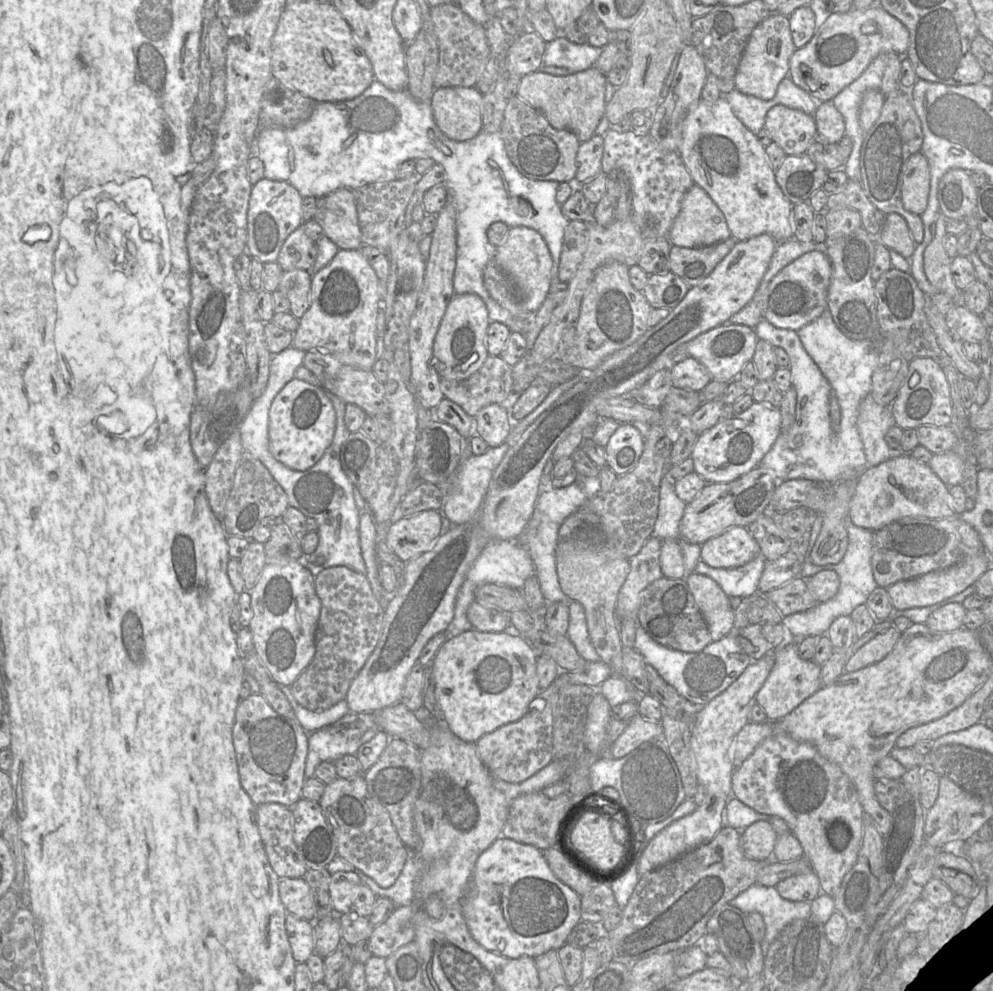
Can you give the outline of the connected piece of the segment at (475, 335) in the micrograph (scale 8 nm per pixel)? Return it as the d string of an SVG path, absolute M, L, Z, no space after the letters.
M474 293L455 294L440 322L433 344L432 364L441 378L463 380L475 373L488 357L486 345L490 323L488 309Z

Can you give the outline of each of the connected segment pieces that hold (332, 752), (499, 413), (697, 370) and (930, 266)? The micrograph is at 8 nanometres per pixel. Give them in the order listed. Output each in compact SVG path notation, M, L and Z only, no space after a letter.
M327 728L309 733L304 781L314 776L320 763L334 763L345 755L355 755L359 747L371 740L378 731L367 730L361 737L354 739L347 739L340 733L330 733Z
M498 403L481 408L474 417L474 434L479 435L489 448L506 443L512 427L513 421L508 409Z
M693 357L674 364L670 372L674 387L694 392L700 392L712 380L707 368Z
M940 210L934 238L924 251L924 271L934 287L952 296L957 304L962 304L963 291L956 286L951 270L953 258L944 248L947 220L948 218Z

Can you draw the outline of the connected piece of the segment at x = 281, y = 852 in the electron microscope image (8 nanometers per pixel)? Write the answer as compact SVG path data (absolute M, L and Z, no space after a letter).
M279 803L256 806L256 822L270 866L279 878L302 878L308 869L293 840L291 807Z

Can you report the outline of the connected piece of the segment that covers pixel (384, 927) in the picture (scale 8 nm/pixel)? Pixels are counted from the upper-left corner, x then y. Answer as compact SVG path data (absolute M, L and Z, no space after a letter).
M413 904L396 907L389 918L375 926L368 938L373 955L387 958L398 948L414 941Z

